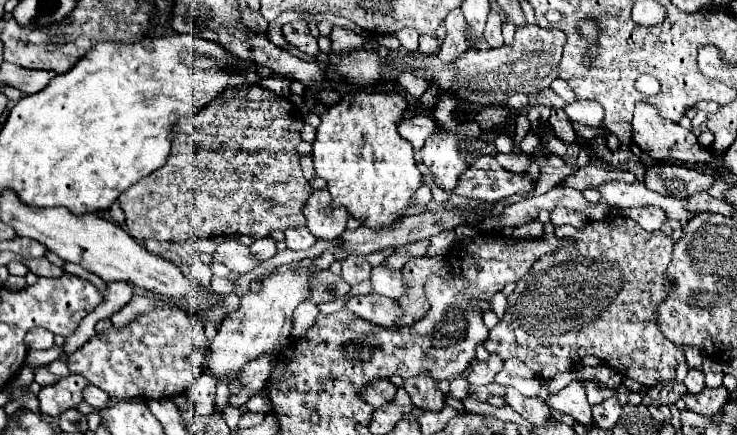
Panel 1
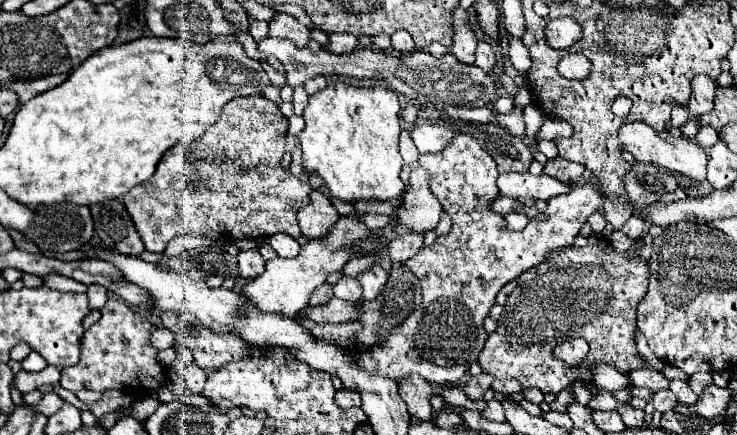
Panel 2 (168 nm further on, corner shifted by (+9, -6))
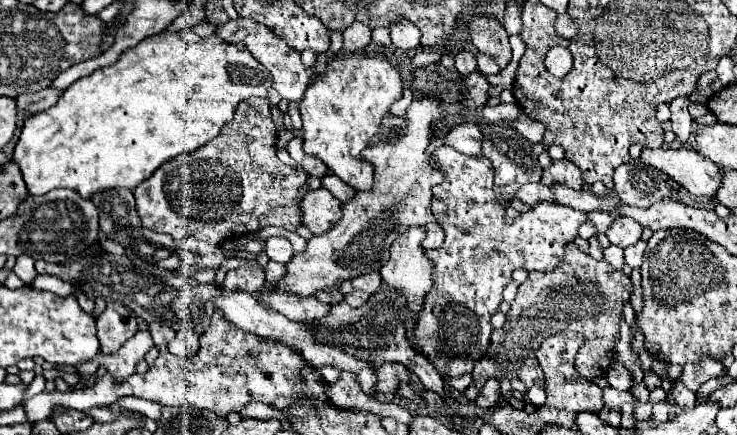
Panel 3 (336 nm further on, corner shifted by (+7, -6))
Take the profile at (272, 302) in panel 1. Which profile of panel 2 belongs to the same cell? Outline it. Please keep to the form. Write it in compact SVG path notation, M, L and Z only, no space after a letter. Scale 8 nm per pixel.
M359 212L339 216L339 220L329 228L329 234L325 234L325 238L307 240L301 246L299 256L293 260L285 260L285 258L269 260L265 264L265 272L247 284L243 288L243 294L251 302L259 304L261 312L281 312L285 316L297 316L297 312L301 312L303 308L309 306L311 292L327 280L327 274L341 272L343 266L347 264L347 260L351 260L351 258L359 258L359 256L367 256L367 254L375 254L377 258L381 256L381 248L369 252L359 246L359 242L365 242L365 240L373 242L377 238L375 232L369 230L365 222L359 222L359 216L361 216Z

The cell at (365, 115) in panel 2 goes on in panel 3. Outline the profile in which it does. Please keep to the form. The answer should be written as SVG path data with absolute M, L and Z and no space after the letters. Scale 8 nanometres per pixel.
M351 54L333 58L327 72L309 84L299 110L303 118L303 150L327 164L329 174L339 176L355 190L371 190L373 166L361 152L379 134L381 120L395 100L403 96L399 72L383 56Z

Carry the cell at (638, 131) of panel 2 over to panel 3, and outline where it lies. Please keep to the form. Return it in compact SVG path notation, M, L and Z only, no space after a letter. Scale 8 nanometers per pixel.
M643 148L641 160L677 180L693 196L713 196L719 188L717 164L689 148Z

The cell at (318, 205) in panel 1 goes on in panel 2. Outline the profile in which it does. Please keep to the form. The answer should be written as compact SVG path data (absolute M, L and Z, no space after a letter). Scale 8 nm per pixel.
M313 192L311 204L301 208L297 214L299 226L307 238L325 236L337 218L339 218L337 208L319 192Z

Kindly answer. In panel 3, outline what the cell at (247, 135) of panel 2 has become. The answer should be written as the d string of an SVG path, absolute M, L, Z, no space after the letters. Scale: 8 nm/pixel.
M251 96L239 102L233 120L211 142L181 160L189 168L169 168L167 162L133 190L141 226L177 240L193 236L209 244L237 240L265 226L283 226L295 232L303 216L299 190L309 176L283 164L277 158L275 142L277 128L271 120L269 100Z

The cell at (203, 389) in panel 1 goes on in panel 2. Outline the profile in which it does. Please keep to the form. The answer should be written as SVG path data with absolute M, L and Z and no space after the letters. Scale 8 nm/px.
M193 360L193 362L189 362L185 368L181 368L179 370L179 374L183 376L183 380L187 382L187 386L193 390L193 392L201 392L201 388L203 388L203 384L205 384L205 372L197 366L197 362Z

